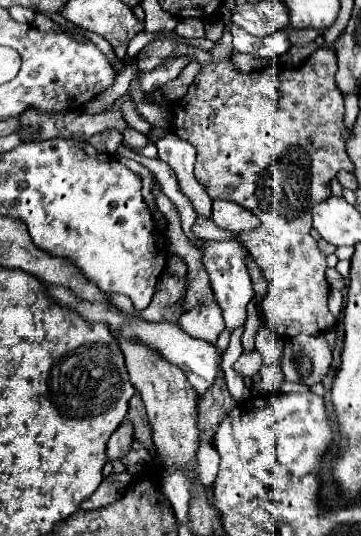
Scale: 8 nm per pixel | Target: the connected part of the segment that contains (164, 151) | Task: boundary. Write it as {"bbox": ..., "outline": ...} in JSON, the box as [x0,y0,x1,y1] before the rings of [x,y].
{"bbox":[156,130,212,218],"outline":[[[168,130],[162,138],[158,138],[156,148],[158,148],[160,160],[164,160],[176,172],[178,184],[194,204],[198,216],[208,218],[212,214],[212,198],[206,194],[206,190],[196,182],[192,174],[192,168],[196,162],[196,148],[190,142],[184,142],[172,130]]]}

